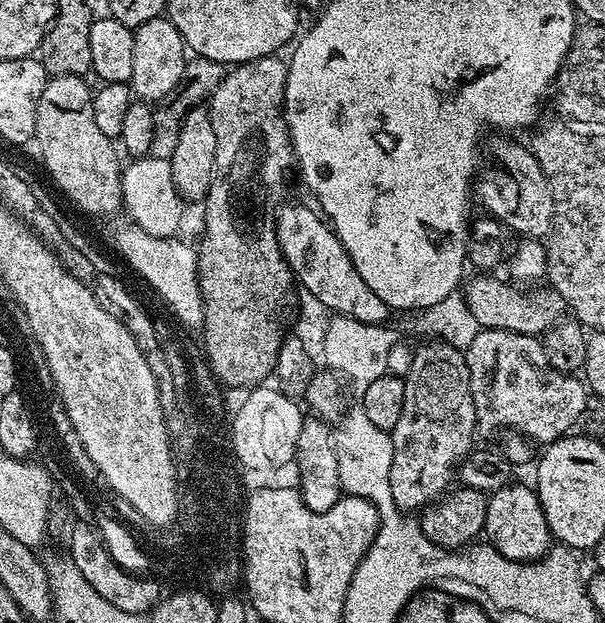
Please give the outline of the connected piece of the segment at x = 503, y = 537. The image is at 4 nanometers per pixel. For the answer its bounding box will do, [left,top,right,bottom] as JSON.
[484,484,552,562]

